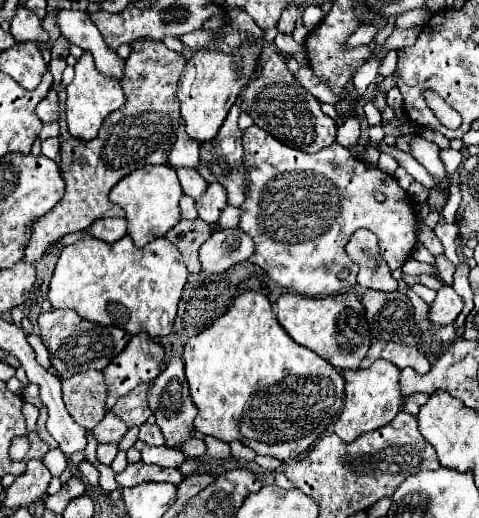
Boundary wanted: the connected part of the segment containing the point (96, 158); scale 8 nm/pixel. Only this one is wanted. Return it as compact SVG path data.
M136 41L134 43L134 53L126 59L126 69L124 69L124 79L122 79L122 89L126 95L124 107L108 115L98 131L98 135L92 141L78 141L78 139L66 139L60 145L60 173L66 183L64 197L56 203L56 207L32 221L32 239L28 241L24 249L24 261L34 265L52 245L56 245L64 235L74 233L74 231L84 231L88 229L96 219L102 217L124 217L124 209L116 207L110 199L108 193L110 189L128 173L144 167L144 165L164 165L168 163L168 153L172 149L172 143L176 141L176 127L180 125L180 105L176 97L176 87L180 73L184 69L186 59L176 53L166 49L162 41Z

